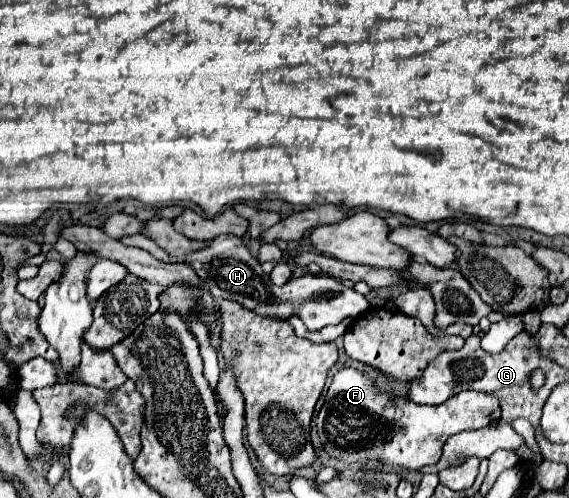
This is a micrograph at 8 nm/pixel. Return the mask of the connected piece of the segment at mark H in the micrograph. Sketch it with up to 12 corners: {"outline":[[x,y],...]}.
{"outline":[[239,236],[185,258],[219,300],[309,330],[371,304],[331,276],[275,286]]}

